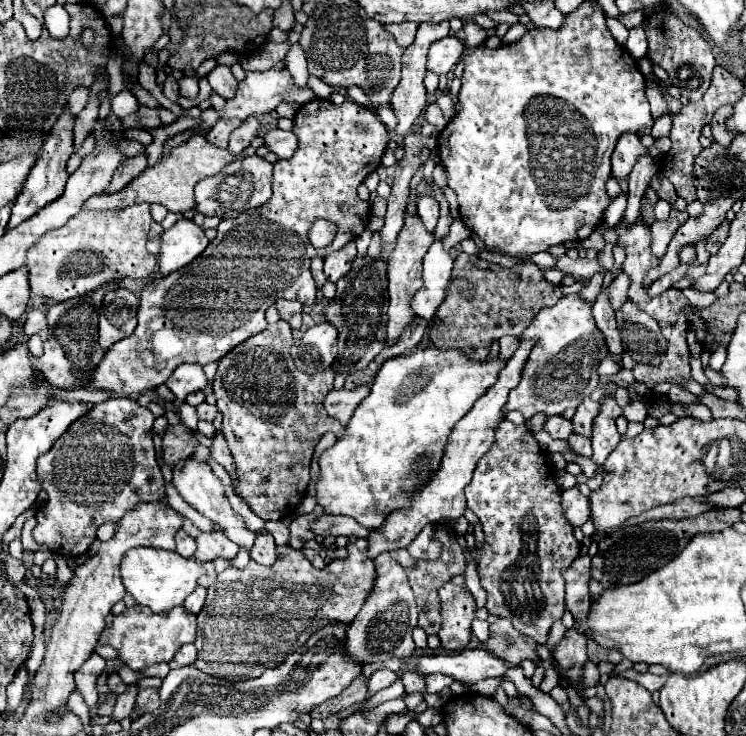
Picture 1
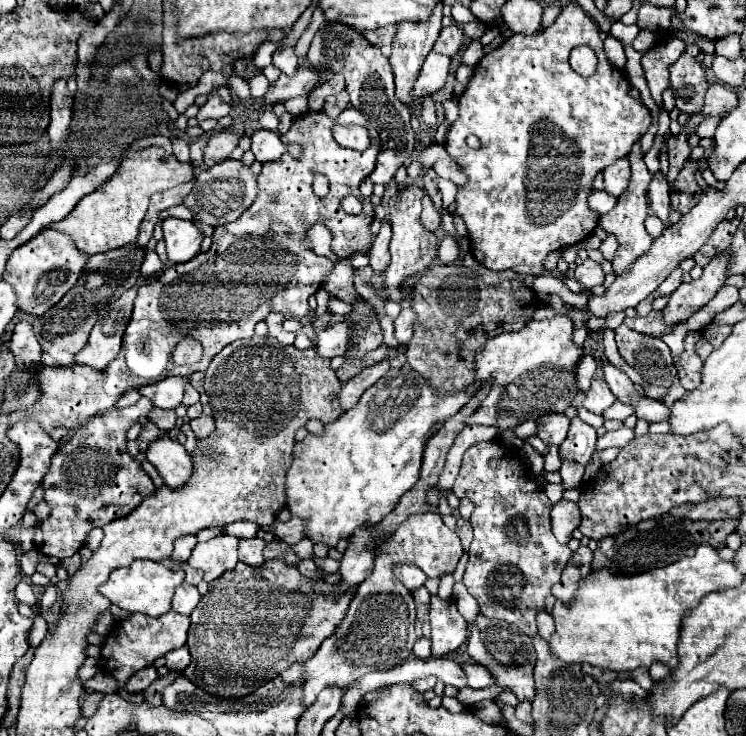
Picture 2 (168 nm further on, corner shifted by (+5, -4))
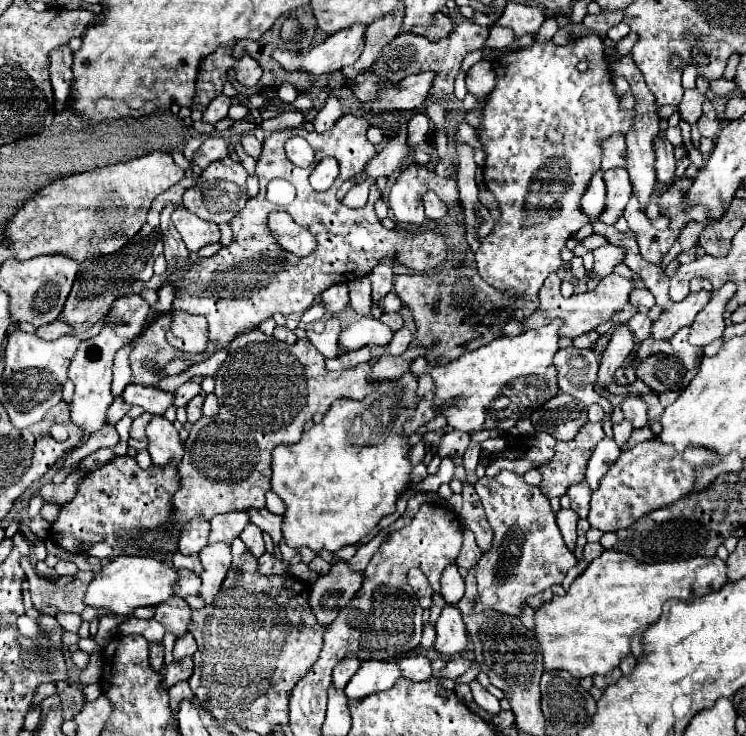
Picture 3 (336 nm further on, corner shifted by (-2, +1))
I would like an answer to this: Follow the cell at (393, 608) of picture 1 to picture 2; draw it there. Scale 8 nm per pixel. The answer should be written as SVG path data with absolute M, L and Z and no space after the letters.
M437 513L411 515L397 527L393 537L379 545L375 553L375 567L371 577L363 581L347 609L347 615L337 625L335 633L327 637L315 657L303 665L303 707L311 707L321 689L327 685L347 687L369 671L387 671L411 657L417 641L415 635L415 603L407 587L393 575L395 565L417 565L428 578L453 573L463 555L461 541L455 531L447 529Z

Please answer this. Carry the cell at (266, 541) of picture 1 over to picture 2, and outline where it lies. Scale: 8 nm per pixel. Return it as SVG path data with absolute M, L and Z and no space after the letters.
M259 537L253 539L241 539L239 541L239 561L251 565L251 567L259 567L263 565L263 549L265 543Z

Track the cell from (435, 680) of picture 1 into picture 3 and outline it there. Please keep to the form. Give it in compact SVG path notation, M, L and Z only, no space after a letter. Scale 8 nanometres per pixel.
M426 656L402 658L398 666L400 666L402 674L414 682L426 682L432 678L432 666L430 666L430 660Z

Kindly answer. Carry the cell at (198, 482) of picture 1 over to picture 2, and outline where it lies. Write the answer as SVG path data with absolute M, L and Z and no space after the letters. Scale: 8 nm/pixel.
M169 435L159 437L147 447L147 459L155 465L163 481L173 489L177 489L191 477L193 463L189 453L181 443L173 441Z

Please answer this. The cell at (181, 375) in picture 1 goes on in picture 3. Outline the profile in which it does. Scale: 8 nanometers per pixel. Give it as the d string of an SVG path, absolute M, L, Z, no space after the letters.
M128 384L122 392L122 398L132 406L142 406L150 414L164 414L166 408L174 404L174 392L164 392L154 386Z

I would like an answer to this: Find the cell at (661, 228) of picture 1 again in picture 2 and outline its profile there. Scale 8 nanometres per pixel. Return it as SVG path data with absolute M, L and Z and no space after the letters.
M657 171L649 183L649 205L651 205L651 211L663 223L667 223L667 217L671 211L669 209L669 183L661 171Z

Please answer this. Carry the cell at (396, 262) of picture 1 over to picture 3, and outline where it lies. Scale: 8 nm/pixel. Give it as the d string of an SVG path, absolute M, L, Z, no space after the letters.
M410 164L406 170L400 172L388 196L388 204L398 224L420 228L426 222L422 196L428 192L424 188L424 182L430 178L430 174L430 168L422 168L418 164Z

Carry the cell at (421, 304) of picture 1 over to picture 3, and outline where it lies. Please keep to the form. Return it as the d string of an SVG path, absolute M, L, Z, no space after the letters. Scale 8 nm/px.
M404 326L404 328L400 328L400 330L394 334L394 338L392 338L392 342L390 342L388 352L390 352L392 356L398 356L398 354L402 354L402 352L406 352L406 350L408 350L410 342L412 342L412 332Z

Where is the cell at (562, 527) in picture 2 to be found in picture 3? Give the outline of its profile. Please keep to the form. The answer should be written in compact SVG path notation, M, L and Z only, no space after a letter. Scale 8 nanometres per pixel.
M562 508L556 514L556 522L558 522L558 528L560 528L562 536L564 536L566 546L570 550L574 550L574 546L576 546L576 522L578 522L578 514L572 508L568 508L568 510Z

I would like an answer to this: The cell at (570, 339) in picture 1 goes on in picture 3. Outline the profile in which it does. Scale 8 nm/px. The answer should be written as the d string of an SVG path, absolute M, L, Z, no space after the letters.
M552 320L550 324L538 328L538 330L526 330L518 336L502 336L492 340L490 344L462 354L460 358L452 360L446 366L428 366L425 358L418 357L410 365L410 371L419 376L420 374L430 374L436 382L436 398L434 402L440 406L448 402L450 398L458 396L458 400L444 410L444 416L448 418L448 424L460 432L476 432L476 430L502 430L508 432L510 428L516 426L518 420L530 418L536 408L546 404L546 400L558 396L558 370L554 368L554 354L558 352L558 340L560 340L560 330L562 320Z

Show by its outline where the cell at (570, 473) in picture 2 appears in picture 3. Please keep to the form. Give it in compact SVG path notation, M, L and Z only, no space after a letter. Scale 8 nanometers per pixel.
M586 480L574 484L568 488L568 496L570 496L570 502L572 502L572 508L578 512L580 518L586 518L588 516L588 510L590 510L590 486L586 484Z

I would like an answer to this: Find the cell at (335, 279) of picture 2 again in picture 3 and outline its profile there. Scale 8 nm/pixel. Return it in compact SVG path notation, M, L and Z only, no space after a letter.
M394 292L386 294L386 296L378 302L378 308L380 308L382 312L396 312L396 310L400 310L400 306L402 306L402 302L398 300L398 296L396 296Z

